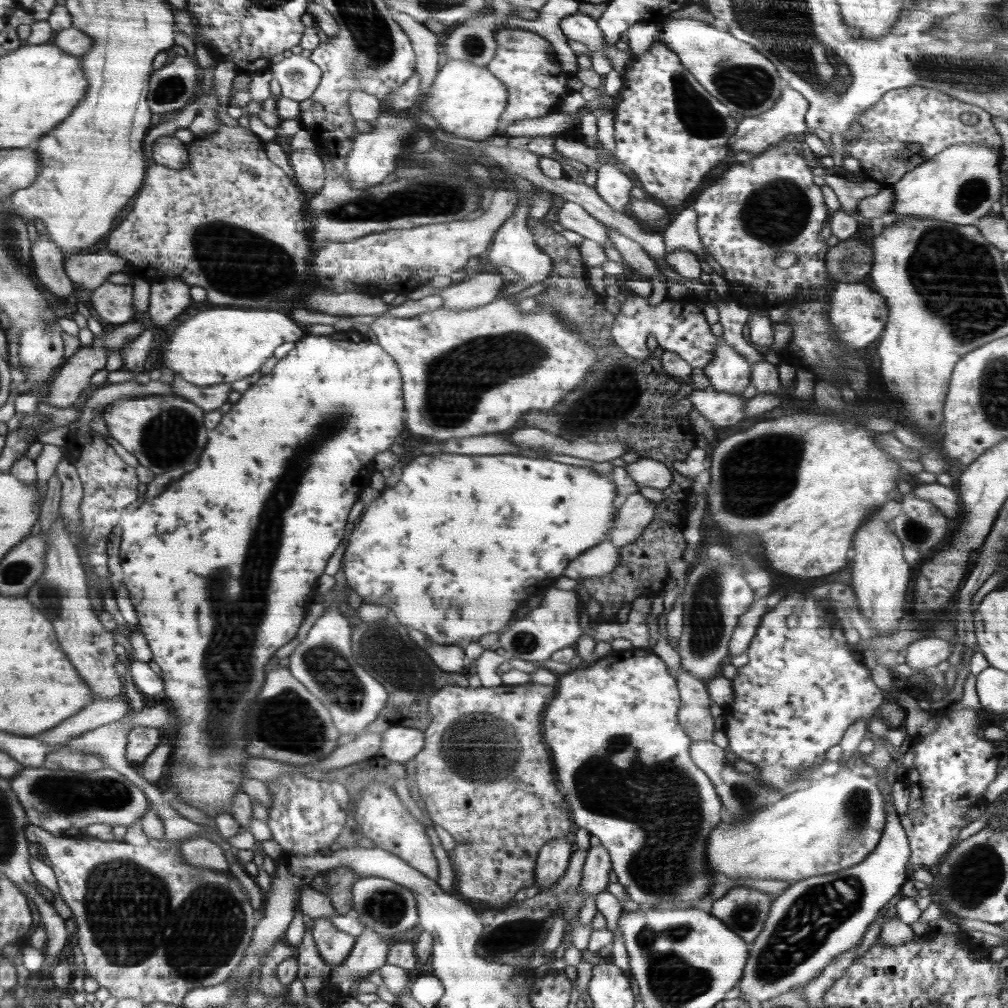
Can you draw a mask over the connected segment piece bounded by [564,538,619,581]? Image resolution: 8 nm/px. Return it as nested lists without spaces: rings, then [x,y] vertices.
[[[606,538],[596,547],[580,555],[578,559],[571,560],[564,571],[564,576],[573,580],[586,579],[588,577],[604,576],[610,572],[619,559],[619,550]]]

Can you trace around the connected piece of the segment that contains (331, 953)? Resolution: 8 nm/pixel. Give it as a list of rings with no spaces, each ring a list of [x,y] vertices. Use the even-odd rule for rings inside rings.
[[[318,917],[311,930],[315,947],[318,949],[322,960],[329,965],[339,965],[351,954],[354,936],[351,933],[338,929],[328,917]]]

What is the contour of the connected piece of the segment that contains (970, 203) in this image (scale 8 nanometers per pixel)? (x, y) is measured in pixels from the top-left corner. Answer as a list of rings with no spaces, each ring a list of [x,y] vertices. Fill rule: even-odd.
[[[956,144],[928,160],[893,184],[894,204],[887,214],[890,223],[905,218],[931,218],[966,226],[987,218],[994,202],[1000,200],[1002,182],[1000,158],[988,146]]]

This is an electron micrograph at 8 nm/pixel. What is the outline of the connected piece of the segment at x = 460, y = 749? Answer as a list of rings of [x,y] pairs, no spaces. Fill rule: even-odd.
[[[458,684],[458,686],[450,686],[450,690],[448,690],[448,686],[444,686],[442,690],[437,690],[429,700],[430,725],[423,731],[424,746],[414,758],[416,791],[419,791],[421,799],[425,802],[426,814],[430,816],[434,824],[442,826],[458,842],[458,845],[452,849],[450,863],[455,877],[458,878],[460,892],[468,898],[484,900],[490,906],[506,906],[508,902],[512,902],[512,898],[518,890],[533,886],[539,852],[548,842],[565,838],[566,834],[570,834],[570,830],[572,830],[571,805],[565,796],[558,792],[558,784],[554,780],[554,770],[550,764],[550,754],[542,742],[540,720],[542,720],[544,708],[546,708],[548,700],[552,700],[552,696],[554,696],[554,686],[544,686],[544,684],[502,684],[482,688],[468,688],[467,685],[464,688]]]

